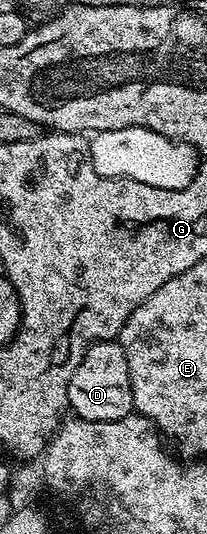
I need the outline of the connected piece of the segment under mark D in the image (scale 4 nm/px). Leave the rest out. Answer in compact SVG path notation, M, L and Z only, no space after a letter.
M120 340L96 341L83 355L83 363L75 367L69 384L68 408L76 416L92 421L123 419L134 412L131 395L131 375L127 371L127 355L123 355Z

